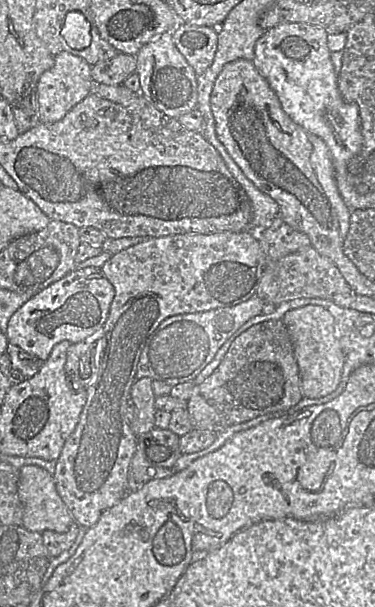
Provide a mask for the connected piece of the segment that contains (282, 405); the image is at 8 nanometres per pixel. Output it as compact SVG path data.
M276 319L255 324L235 337L213 373L195 384L186 409L194 430L217 432L259 416L287 413L303 398L292 339L282 319Z

